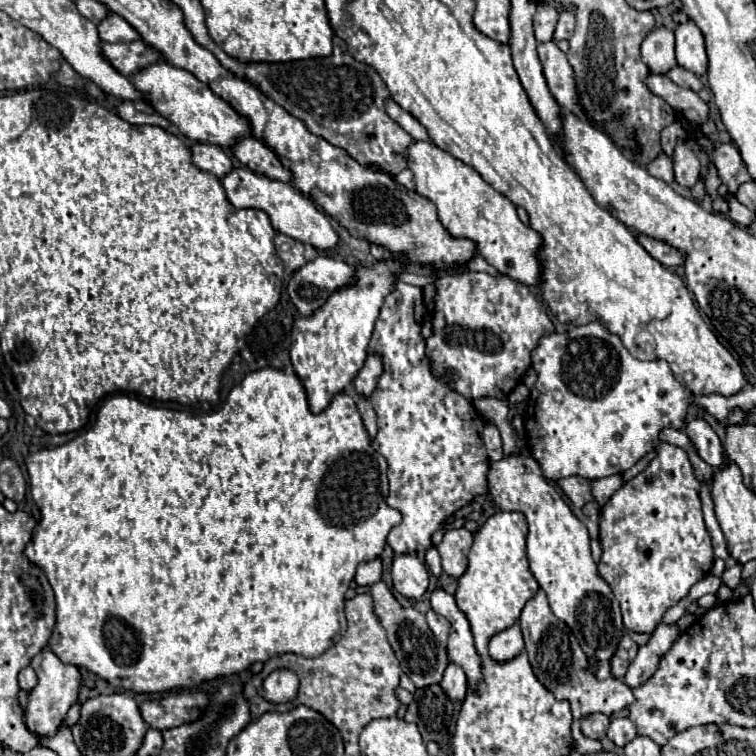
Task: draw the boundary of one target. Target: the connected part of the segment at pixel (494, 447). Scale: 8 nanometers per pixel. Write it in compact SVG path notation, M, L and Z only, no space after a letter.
M492 423L486 425L482 439L484 439L490 461L500 461L502 459L502 441L500 441L500 433L498 433L496 425L492 425Z

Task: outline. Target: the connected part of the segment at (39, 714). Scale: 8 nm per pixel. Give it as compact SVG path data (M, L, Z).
M44 647L38 655L34 655L30 663L38 675L38 685L30 691L30 699L24 713L24 725L30 733L38 737L52 737L58 733L68 709L78 699L78 689L82 675L76 665L64 665L48 647Z

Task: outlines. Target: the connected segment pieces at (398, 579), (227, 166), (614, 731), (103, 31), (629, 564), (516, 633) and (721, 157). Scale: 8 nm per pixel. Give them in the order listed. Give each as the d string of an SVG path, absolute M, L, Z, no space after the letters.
M416 554L394 557L392 587L408 599L420 599L428 589L428 569Z
M196 143L190 147L190 151L192 151L192 161L196 163L196 167L200 167L202 171L208 171L220 179L234 169L232 159L226 155L226 151L222 151L220 145Z
M618 717L618 719L610 721L608 739L612 739L618 747L624 747L634 737L636 737L636 727L634 727L634 723L628 717Z
M108 13L106 19L98 23L98 35L106 43L128 43L128 41L140 39L138 31L116 13Z
M658 443L656 455L648 467L634 479L626 481L600 509L598 541L602 557L598 561L598 575L612 587L614 597L620 603L624 627L630 633L652 633L662 621L666 609L674 607L682 597L688 595L690 587L702 579L714 563L714 551L710 533L702 519L700 505L700 483L690 465L688 453L682 447Z
M514 625L514 627L494 635L494 639L490 639L488 659L494 659L496 663L506 663L506 661L518 657L522 647L524 647L524 641L522 641L520 627Z
M726 143L726 145L720 145L718 149L708 151L708 161L716 167L718 177L722 179L722 183L728 185L730 193L736 193L736 189L742 183L752 181L750 173L746 171L746 163L742 163L742 157L732 143Z

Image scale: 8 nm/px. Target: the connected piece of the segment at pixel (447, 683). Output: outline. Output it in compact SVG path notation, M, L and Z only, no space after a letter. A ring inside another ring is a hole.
M450 663L444 671L444 679L442 679L440 687L446 691L446 695L450 699L462 701L466 697L466 675L464 675L464 671L458 665Z

